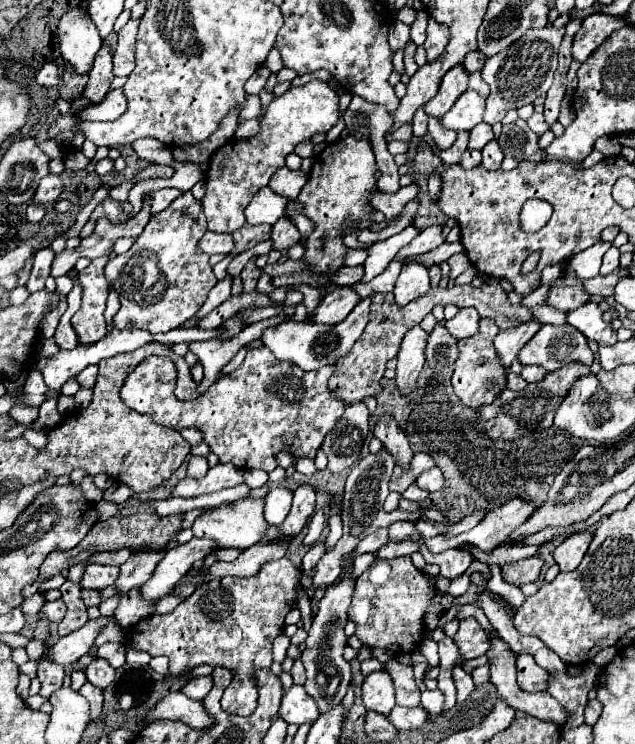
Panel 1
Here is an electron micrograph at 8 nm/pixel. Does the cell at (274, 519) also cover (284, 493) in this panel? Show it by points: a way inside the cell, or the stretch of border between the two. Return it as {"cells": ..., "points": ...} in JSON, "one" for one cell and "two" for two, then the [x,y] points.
{"cells":"one","points":[[277,506]]}

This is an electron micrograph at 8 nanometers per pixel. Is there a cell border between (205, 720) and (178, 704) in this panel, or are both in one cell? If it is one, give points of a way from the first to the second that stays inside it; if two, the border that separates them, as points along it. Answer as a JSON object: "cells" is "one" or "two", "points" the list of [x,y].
{"cells":"one","points":[[192,714]]}

